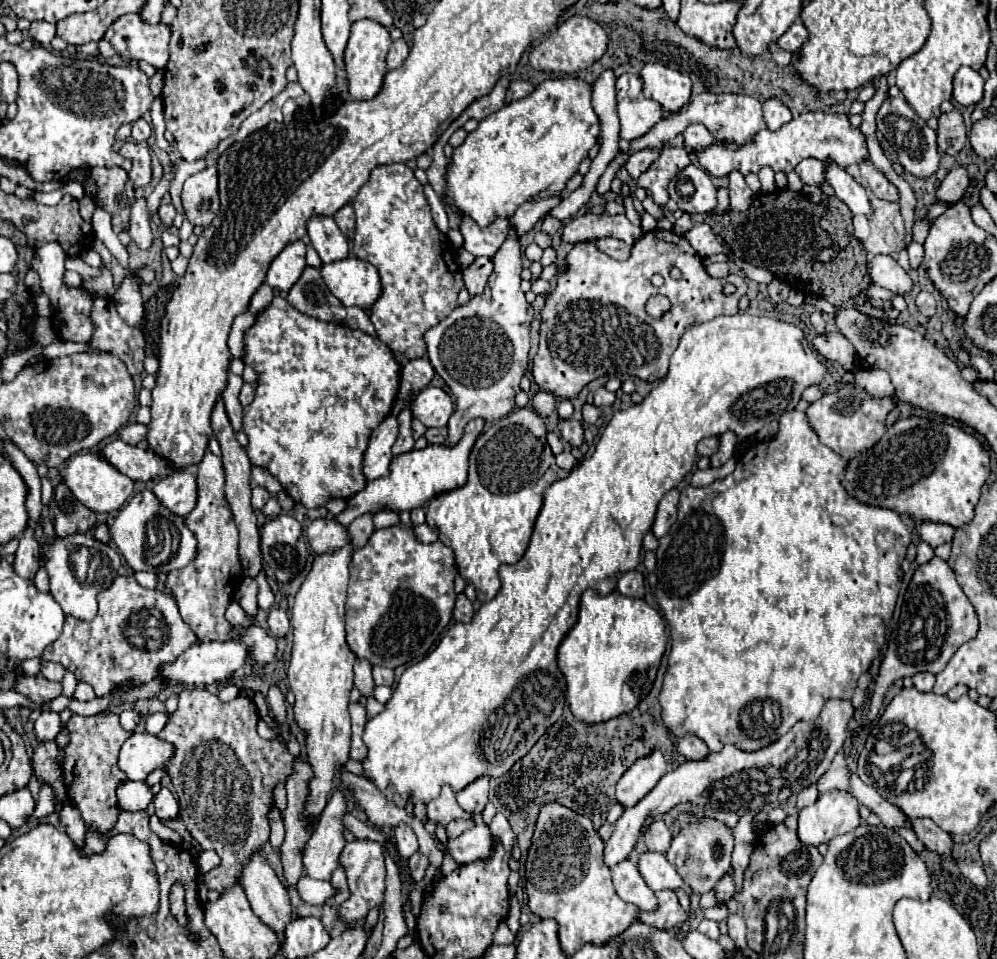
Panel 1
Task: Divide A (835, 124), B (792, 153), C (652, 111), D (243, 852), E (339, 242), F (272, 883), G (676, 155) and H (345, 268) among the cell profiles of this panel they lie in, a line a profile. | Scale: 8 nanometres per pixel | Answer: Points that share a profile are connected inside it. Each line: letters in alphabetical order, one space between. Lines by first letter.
A B
C
D
E
F
G
H

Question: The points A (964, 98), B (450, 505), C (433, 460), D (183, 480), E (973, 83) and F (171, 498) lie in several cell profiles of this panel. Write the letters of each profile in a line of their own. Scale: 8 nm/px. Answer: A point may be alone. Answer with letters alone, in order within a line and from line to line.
A E
B
C
D F

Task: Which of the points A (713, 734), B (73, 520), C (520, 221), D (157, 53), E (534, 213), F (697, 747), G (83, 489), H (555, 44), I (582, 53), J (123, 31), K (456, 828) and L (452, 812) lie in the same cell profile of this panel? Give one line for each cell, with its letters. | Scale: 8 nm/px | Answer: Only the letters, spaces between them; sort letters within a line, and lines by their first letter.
A
B
C E
D J
F
G
H I
K
L

